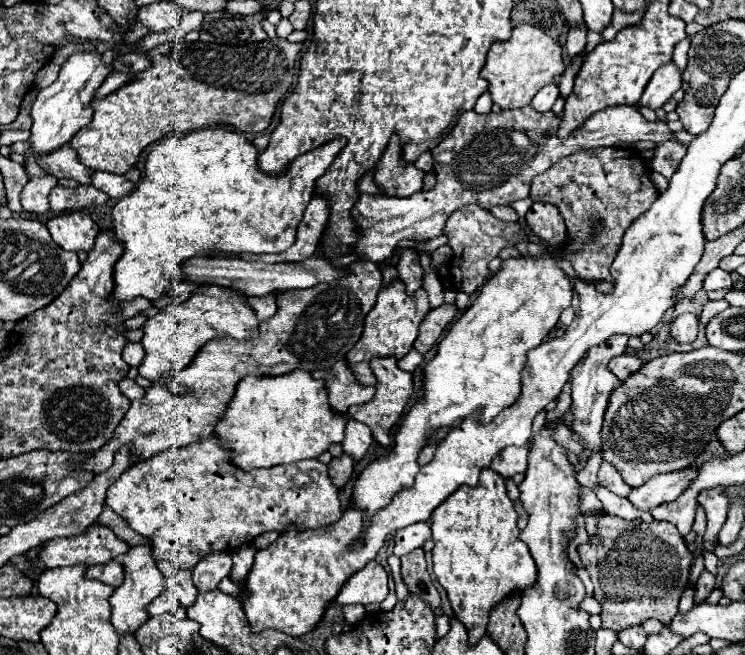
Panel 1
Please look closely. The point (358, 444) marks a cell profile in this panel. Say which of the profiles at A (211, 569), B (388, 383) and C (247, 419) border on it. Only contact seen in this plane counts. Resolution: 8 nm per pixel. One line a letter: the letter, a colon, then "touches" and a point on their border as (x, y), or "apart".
A: apart
B: touches (363, 424)
C: touches (344, 430)

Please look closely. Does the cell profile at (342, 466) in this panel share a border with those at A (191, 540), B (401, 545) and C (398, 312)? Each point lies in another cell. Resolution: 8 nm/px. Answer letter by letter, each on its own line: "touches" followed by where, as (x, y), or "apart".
A: touches (331, 478)
B: apart
C: apart

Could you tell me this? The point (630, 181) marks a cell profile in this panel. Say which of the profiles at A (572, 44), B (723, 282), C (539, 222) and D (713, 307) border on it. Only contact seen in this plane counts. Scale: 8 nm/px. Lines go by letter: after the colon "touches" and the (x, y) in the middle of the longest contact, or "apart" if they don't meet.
A: apart
B: apart
C: touches (561, 216)
D: apart

